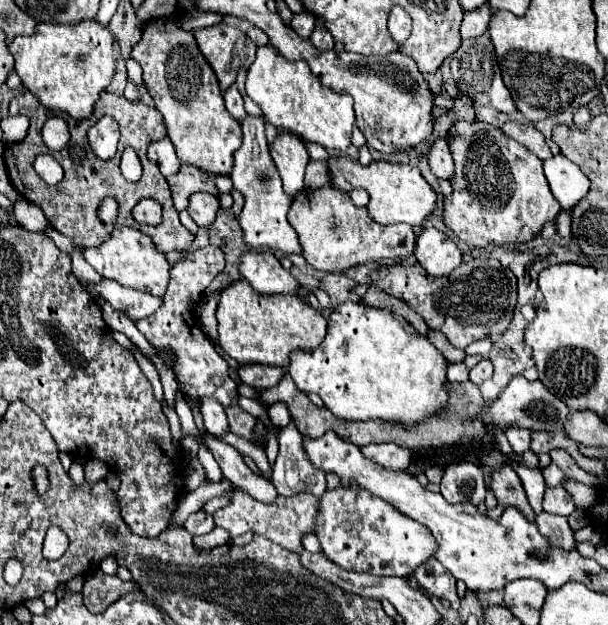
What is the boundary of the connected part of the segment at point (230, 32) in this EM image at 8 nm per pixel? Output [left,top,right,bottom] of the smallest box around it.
[195,23,257,91]

